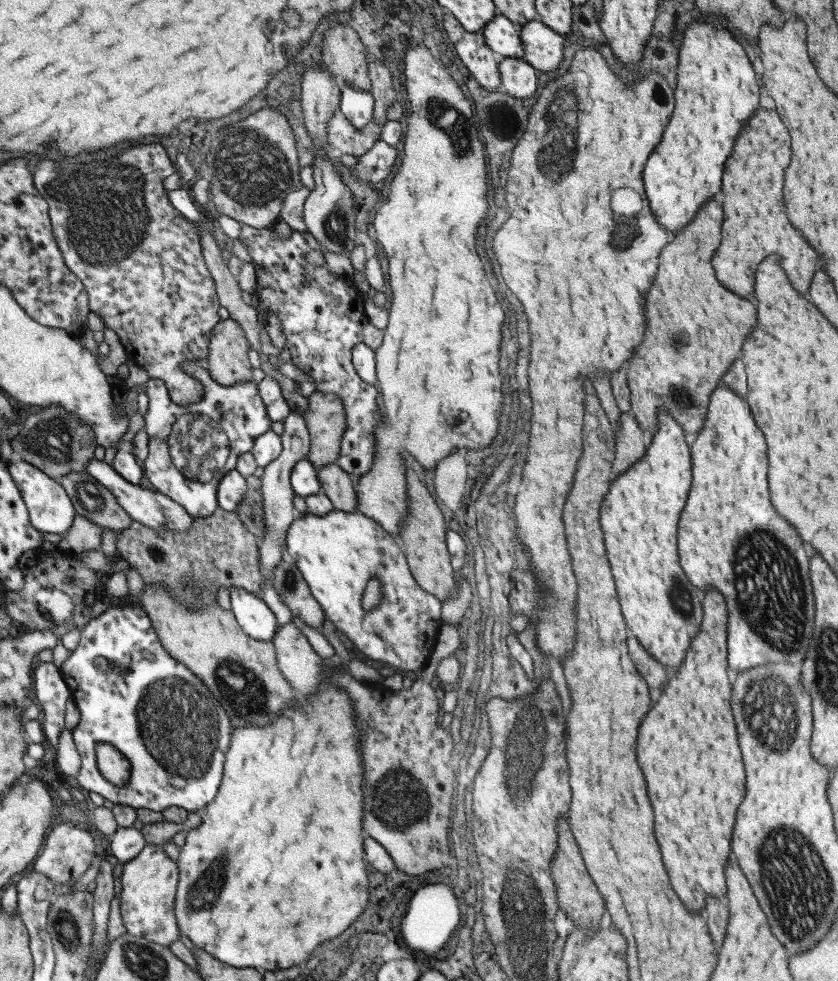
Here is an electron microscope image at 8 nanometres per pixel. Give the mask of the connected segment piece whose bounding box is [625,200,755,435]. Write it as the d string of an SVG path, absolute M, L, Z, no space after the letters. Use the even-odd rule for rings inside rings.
M707 200L697 212L695 220L678 230L658 255L657 272L651 288L647 292L647 322L643 340L634 348L634 353L625 364L626 383L629 391L630 414L641 430L653 435L658 427L658 408L662 406L685 434L697 434L704 423L709 397L719 385L720 379L731 362L739 356L745 336L755 324L755 308L741 300L739 296L727 292L717 280L709 258L719 246L721 228L721 204L717 200Z

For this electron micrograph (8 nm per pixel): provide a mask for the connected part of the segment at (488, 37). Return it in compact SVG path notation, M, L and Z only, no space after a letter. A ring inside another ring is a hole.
M496 13L480 34L490 51L498 58L522 58L524 50L515 26L508 18Z

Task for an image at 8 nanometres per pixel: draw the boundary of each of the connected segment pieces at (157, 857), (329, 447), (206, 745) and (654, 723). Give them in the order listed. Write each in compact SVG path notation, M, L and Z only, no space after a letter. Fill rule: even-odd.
M145 844L137 856L122 864L122 871L116 884L120 888L118 912L126 934L141 937L167 948L171 942L179 940L174 917L177 879L176 862L165 856L161 844Z
M313 391L306 400L307 408L302 419L306 426L306 432L308 432L310 455L305 460L318 470L325 467L326 464L335 462L339 456L340 439L345 428L344 408L342 408L338 396L332 392Z
M111 602L97 617L89 618L88 622L81 629L79 641L75 649L71 651L69 657L61 664L59 672L61 672L62 677L64 677L65 684L70 690L70 697L73 699L73 702L75 702L77 710L79 710L79 722L70 730L71 738L79 753L80 760L79 768L71 781L73 784L78 788L84 788L88 792L94 792L95 794L102 796L104 800L109 800L112 804L125 805L133 807L134 809L148 808L155 812L161 812L162 810L165 810L165 808L169 808L169 806L178 806L179 808L184 808L188 812L198 812L199 810L202 810L208 802L213 800L219 783L221 782L224 754L229 746L231 728L229 728L227 713L223 712L223 708L219 706L219 702L211 696L211 692L201 684L201 680L199 680L195 674L191 674L184 664L177 662L172 656L169 656L169 653L161 646L161 642L155 634L149 617L139 604L118 604ZM97 656L102 656L108 661L114 662L116 666L115 669L110 673L103 673L95 669L92 662L93 658L97 658ZM100 742L112 744L129 761L130 775L128 784L113 786L109 782L102 781L102 779L96 775L96 771L94 771L93 767L93 752L94 746Z
M708 588L703 594L699 632L691 639L684 660L676 668L675 676L667 682L659 700L645 714L641 728L637 727L635 742L637 764L645 776L647 796L655 814L655 838L661 848L663 866L667 870L671 888L689 912L699 912L705 906L707 896L725 894L724 868L729 856L729 838L733 830L735 810L745 794L743 764L729 710L731 682L727 678L725 662L727 612L721 594L714 588Z

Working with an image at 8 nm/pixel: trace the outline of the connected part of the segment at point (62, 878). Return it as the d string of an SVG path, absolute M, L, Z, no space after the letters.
M67 822L53 823L46 832L39 854L33 859L31 870L49 878L54 886L72 886L89 868L94 857L95 844L85 829L79 829Z

